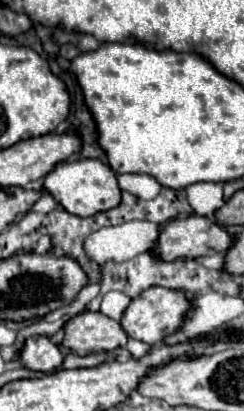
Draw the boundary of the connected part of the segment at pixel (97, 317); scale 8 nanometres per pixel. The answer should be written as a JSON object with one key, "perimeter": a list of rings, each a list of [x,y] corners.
{"perimeter":[[[82,312],[66,324],[62,348],[86,356],[92,352],[110,352],[122,348],[126,342],[128,334],[120,322],[102,312]]]}

